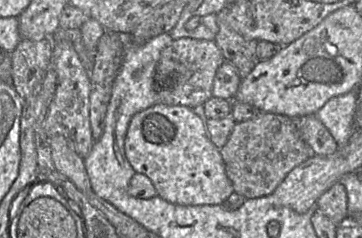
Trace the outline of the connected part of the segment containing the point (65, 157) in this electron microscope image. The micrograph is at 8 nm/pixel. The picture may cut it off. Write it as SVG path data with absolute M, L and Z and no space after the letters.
M54 135L48 138L48 144L55 170L72 181L84 194L93 192L84 159L68 145L67 139L63 135Z

